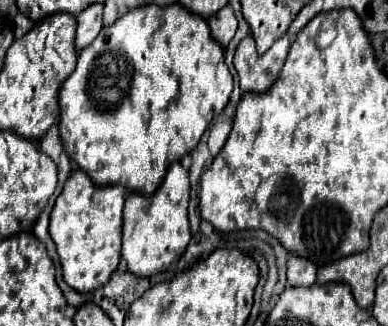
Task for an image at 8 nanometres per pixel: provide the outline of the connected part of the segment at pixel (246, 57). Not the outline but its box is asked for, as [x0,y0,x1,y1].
[235,36,287,92]

